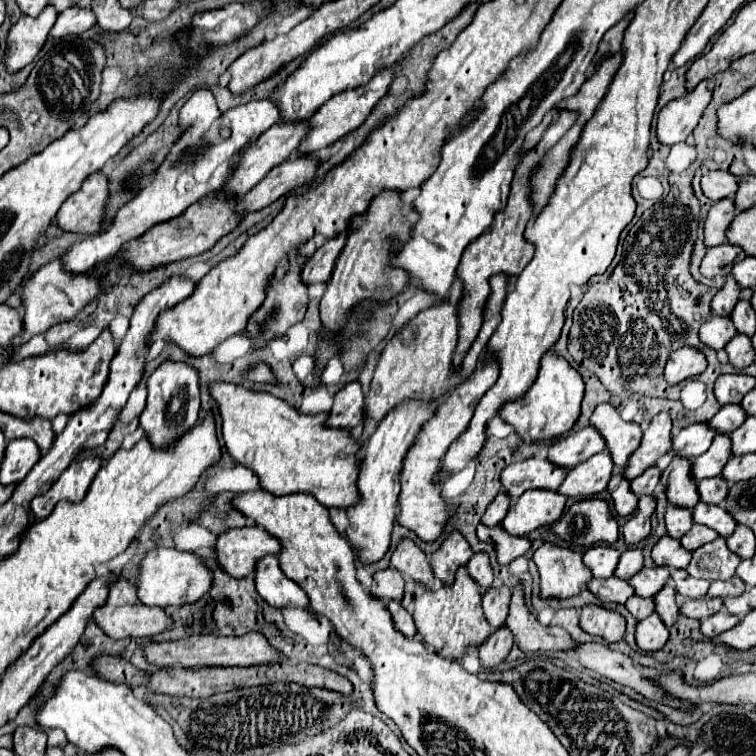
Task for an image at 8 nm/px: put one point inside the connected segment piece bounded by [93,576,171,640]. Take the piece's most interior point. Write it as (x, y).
(122, 615)

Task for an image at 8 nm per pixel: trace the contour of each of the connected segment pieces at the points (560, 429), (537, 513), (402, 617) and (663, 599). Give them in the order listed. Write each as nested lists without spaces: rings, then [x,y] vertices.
[[[547,352],[541,358],[541,370],[533,386],[519,398],[505,402],[499,410],[501,418],[513,426],[513,430],[521,438],[531,438],[531,440],[553,440],[565,432],[569,432],[579,418],[581,410],[581,400],[583,400],[583,388],[585,382],[581,374],[561,356]]]
[[[527,490],[503,518],[501,526],[511,536],[527,536],[539,526],[549,526],[563,514],[567,498],[551,490]]]
[[[395,600],[387,602],[387,610],[391,614],[391,620],[395,624],[395,630],[399,630],[407,638],[413,638],[417,630],[415,630],[415,622],[413,622],[411,614],[407,614],[407,610],[399,602],[395,602]]]
[[[665,586],[655,596],[655,612],[659,614],[659,618],[663,620],[663,624],[667,628],[671,628],[675,624],[675,620],[679,618],[679,606],[675,602],[675,590],[671,586]]]

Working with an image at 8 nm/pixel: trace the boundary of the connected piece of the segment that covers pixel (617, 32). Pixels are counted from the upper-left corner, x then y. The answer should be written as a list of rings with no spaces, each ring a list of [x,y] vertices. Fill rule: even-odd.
[[[629,12],[619,24],[615,24],[615,28],[611,28],[603,36],[603,40],[599,44],[599,52],[595,54],[597,60],[599,60],[599,56],[607,56],[607,52],[611,52],[611,56],[613,56],[613,54],[617,54],[621,50],[621,36],[623,36],[623,30],[627,28],[627,24],[631,22],[631,16],[633,16],[633,12]]]

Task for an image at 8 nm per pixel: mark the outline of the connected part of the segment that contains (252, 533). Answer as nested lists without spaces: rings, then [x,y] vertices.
[[[231,528],[217,536],[215,560],[233,578],[253,574],[255,562],[267,554],[279,554],[281,544],[263,528]]]

